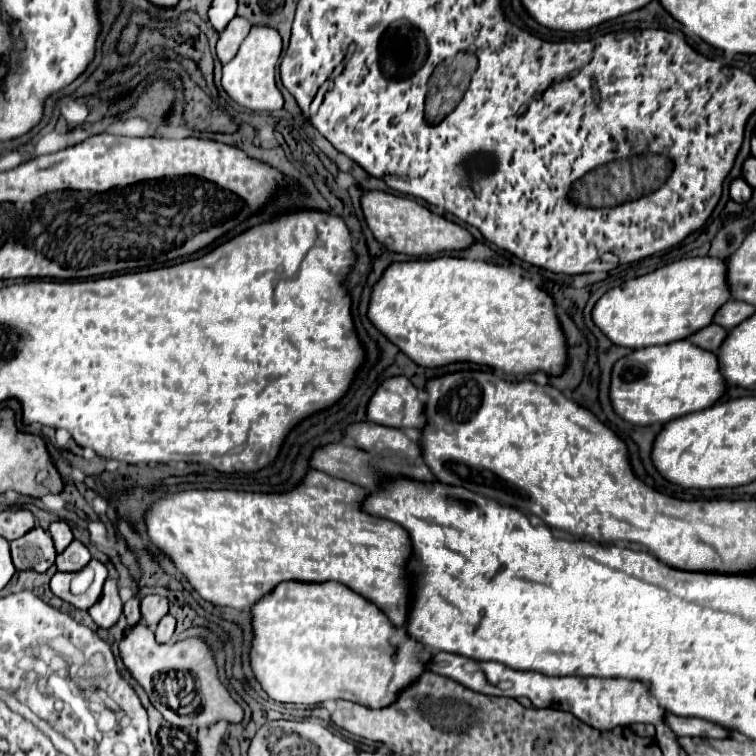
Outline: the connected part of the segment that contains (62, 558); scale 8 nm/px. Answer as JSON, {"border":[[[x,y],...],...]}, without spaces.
{"border":[[[74,539],[74,541],[68,545],[68,549],[56,557],[56,567],[58,567],[58,571],[76,573],[76,571],[84,569],[90,559],[92,559],[92,557],[90,557],[88,549],[86,549],[80,541]]]}

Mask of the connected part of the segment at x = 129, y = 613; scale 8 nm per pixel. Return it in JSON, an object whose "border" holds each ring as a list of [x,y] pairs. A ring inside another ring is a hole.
{"border":[[[130,599],[124,605],[124,615],[126,615],[126,621],[128,621],[130,627],[138,625],[138,621],[140,621],[140,601],[138,599]]]}

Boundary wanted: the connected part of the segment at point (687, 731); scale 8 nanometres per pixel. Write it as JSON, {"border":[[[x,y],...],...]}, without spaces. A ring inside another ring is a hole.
{"border":[[[666,713],[664,723],[678,737],[714,737],[714,739],[730,737],[730,733],[724,733],[720,725],[712,725],[710,721],[700,721],[696,717],[676,717],[672,713]]]}

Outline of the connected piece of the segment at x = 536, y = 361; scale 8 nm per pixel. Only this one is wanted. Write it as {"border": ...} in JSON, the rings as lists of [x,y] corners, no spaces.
{"border":[[[442,255],[424,261],[392,263],[372,287],[368,319],[390,343],[424,367],[470,361],[492,369],[504,369],[512,375],[532,371],[560,375],[566,363],[566,341],[556,319],[552,297],[530,279],[488,261]]]}

